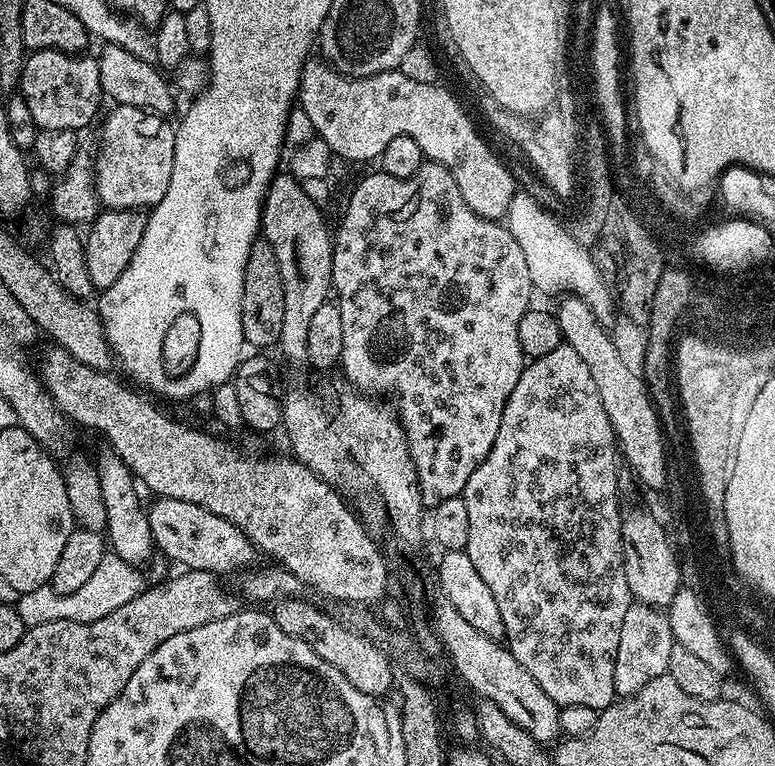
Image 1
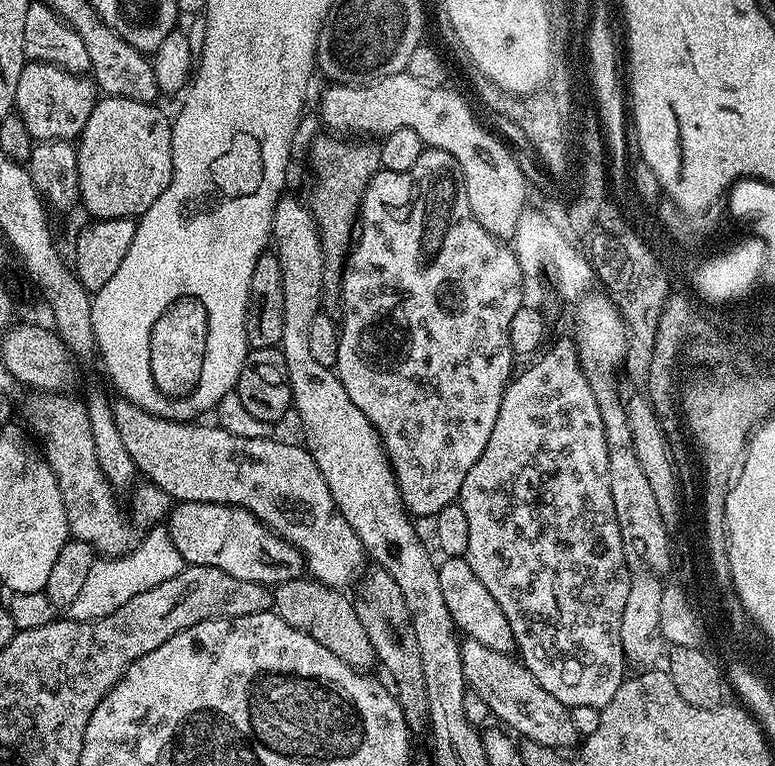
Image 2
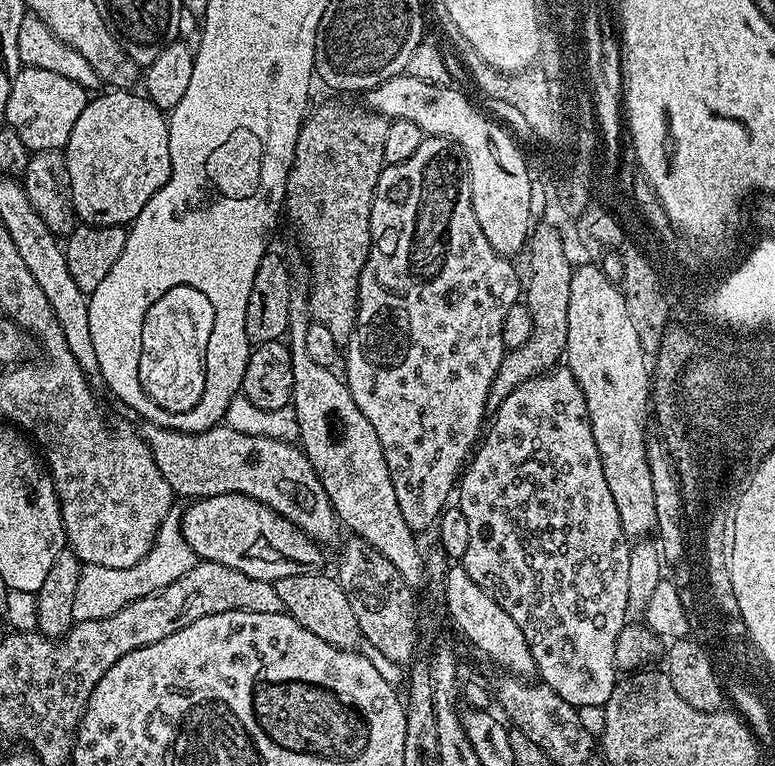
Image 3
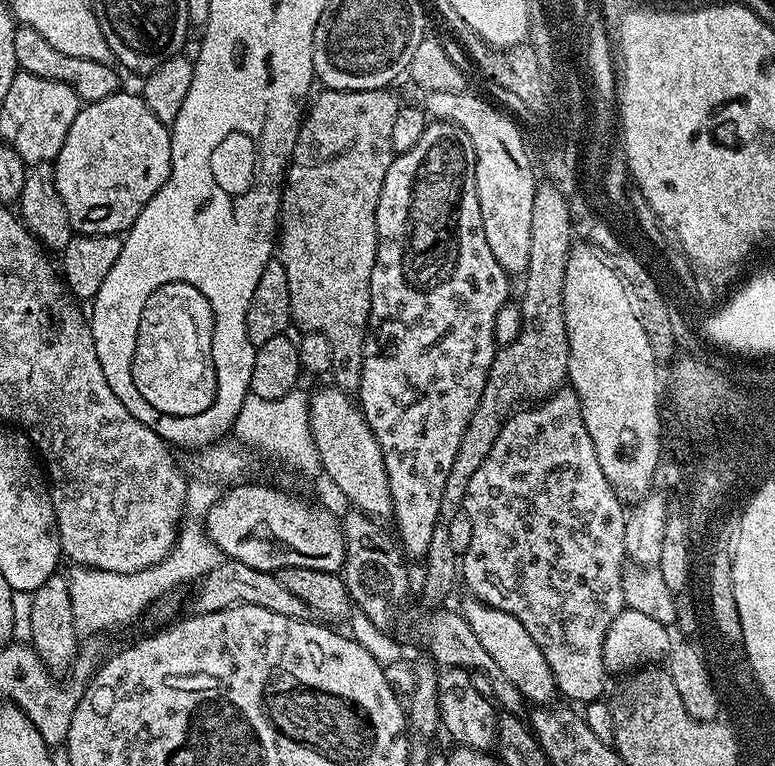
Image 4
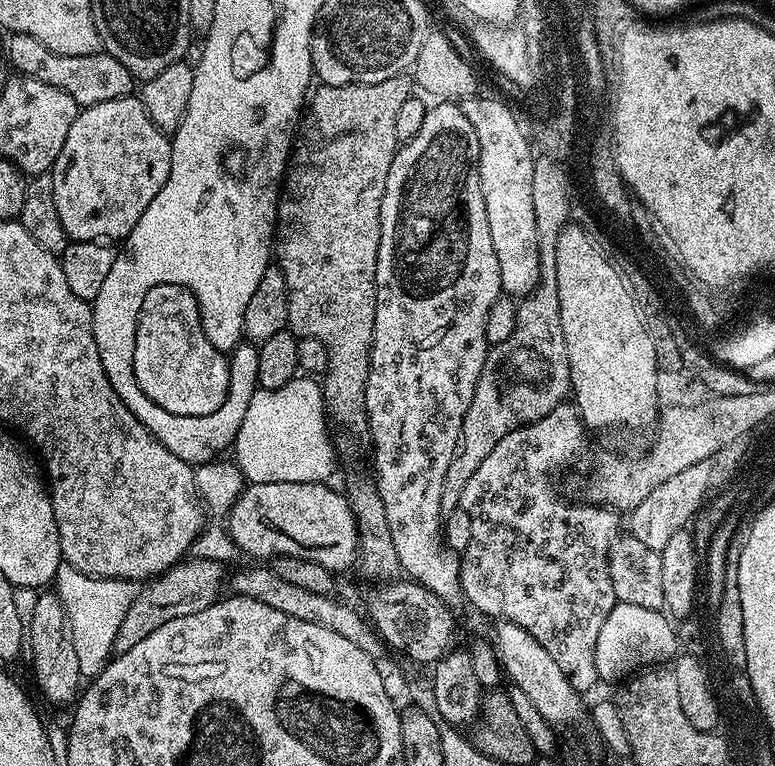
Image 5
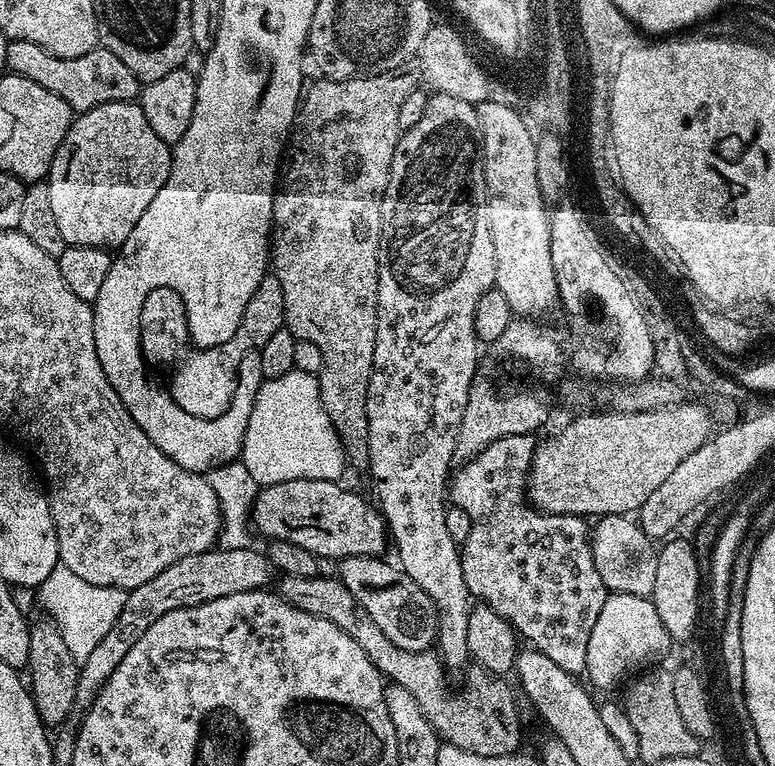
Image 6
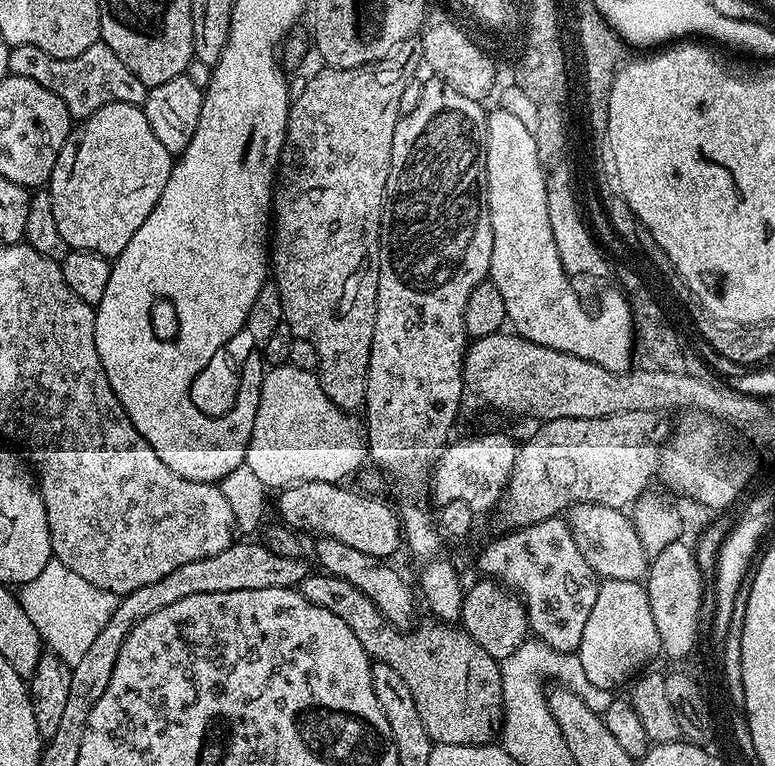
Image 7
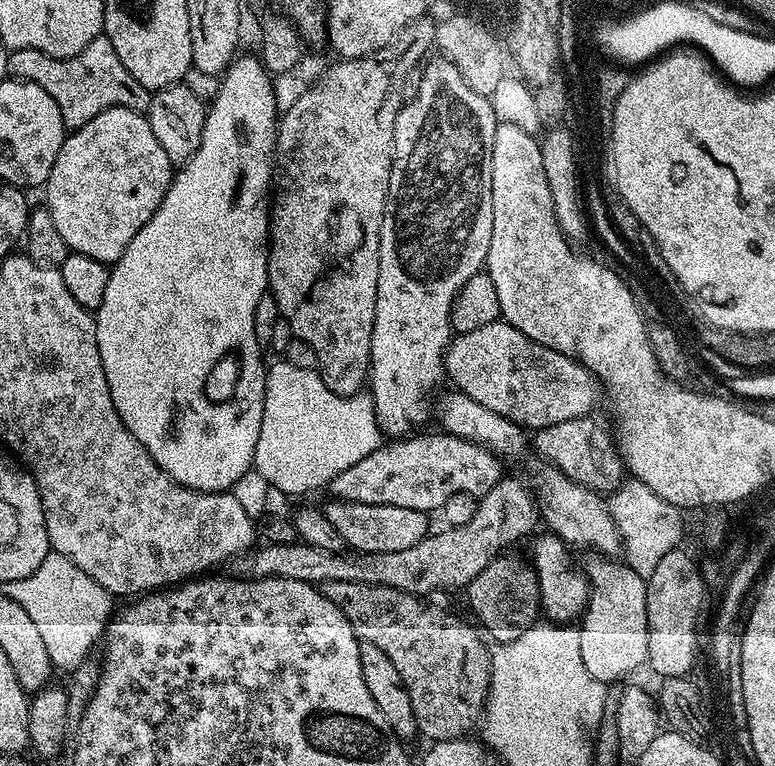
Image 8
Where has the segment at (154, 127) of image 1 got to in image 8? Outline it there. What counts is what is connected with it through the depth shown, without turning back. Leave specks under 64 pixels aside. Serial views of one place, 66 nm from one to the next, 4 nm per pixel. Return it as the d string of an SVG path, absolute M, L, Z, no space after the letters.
M129 108L102 110L102 114L98 114L98 118L90 118L90 122L86 122L86 126L69 131L65 135L62 150L58 150L58 158L54 158L54 170L50 170L50 178L46 185L46 191L48 191L46 207L53 216L54 225L65 239L68 249L78 254L86 254L86 258L94 258L98 262L111 266L118 258L122 258L126 246L130 246L130 242L134 242L134 234L138 234L138 230L142 230L142 226L146 226L146 222L150 222L150 218L158 210L162 198L166 198L166 190L172 184L173 175L174 165L170 162L170 158L166 158L166 150L162 150L158 138L154 138L154 130L150 130L150 122L145 113L135 112Z

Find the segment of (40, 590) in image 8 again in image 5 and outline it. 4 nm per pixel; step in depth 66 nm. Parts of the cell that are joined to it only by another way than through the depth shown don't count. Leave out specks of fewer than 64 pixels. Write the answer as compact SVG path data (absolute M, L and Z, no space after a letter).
M61 562L56 571L54 591L66 610L68 629L72 635L74 650L78 650L81 677L95 678L104 669L105 664L108 663L110 657L113 655L114 638L118 638L118 629L122 627L122 621L126 618L126 612L130 610L130 604L134 602L138 591L137 581L87 576L86 574L82 574L82 570Z

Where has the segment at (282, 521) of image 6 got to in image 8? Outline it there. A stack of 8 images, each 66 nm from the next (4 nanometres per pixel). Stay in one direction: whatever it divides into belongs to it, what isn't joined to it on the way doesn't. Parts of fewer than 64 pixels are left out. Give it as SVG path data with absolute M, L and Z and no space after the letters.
M329 499L322 511L330 520L330 526L338 530L349 549L358 552L393 552L394 550L410 550L410 546L418 546L425 536L429 535L429 513L410 510L406 506L374 506L362 502L346 502Z

